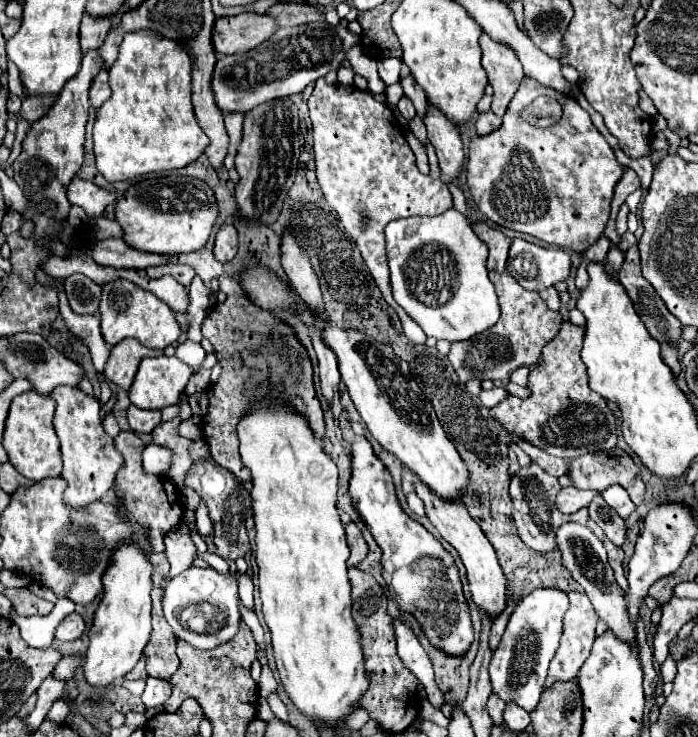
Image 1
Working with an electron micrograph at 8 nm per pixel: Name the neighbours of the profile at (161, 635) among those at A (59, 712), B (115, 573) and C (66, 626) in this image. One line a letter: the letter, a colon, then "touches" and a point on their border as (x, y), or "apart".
A: apart
B: touches (150, 620)
C: apart

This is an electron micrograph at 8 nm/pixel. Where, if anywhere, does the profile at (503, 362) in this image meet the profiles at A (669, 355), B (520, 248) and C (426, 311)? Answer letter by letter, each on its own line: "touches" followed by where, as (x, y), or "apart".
A: apart
B: touches (519, 283)
C: touches (499, 314)

